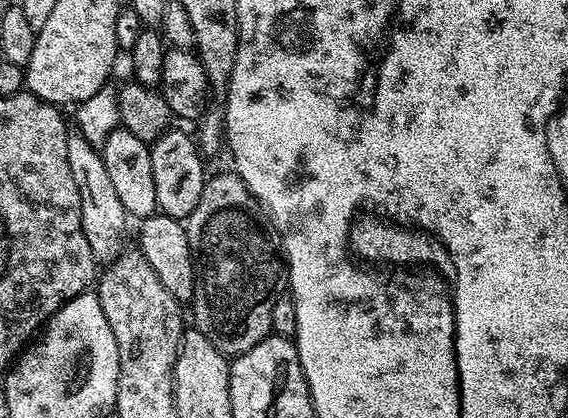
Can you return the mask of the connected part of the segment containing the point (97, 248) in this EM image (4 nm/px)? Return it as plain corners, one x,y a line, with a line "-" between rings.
79,133
70,134
68,139
68,163
75,185
80,193
80,211
83,219
84,235
91,246
92,255
98,262
113,263
121,257
127,235
129,216
108,177
106,164
100,152
93,148

